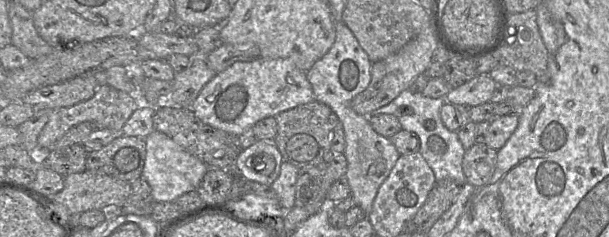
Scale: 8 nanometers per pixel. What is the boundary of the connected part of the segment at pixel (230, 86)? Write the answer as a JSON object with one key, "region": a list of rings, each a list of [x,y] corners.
{"region":[[[256,58],[238,61],[217,73],[200,91],[192,104],[192,111],[205,124],[227,133],[241,136],[251,133],[252,127],[261,119],[275,117],[281,112],[314,101],[312,86],[306,72],[298,69],[289,59]]]}

